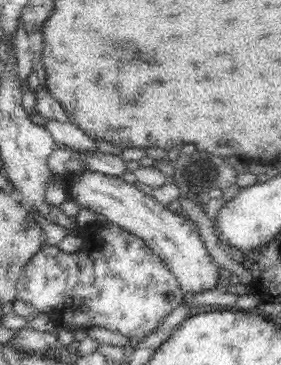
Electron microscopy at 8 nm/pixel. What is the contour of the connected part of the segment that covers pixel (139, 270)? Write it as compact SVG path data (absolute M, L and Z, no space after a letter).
M104 221L104 227L94 223L92 227L88 225L81 243L84 243L84 247L81 246L74 253L65 253L56 245L42 245L17 280L16 297L33 305L38 313L46 313L57 329L64 328L74 333L76 329L88 331L92 327L104 327L126 335L131 343L150 335L181 304L183 291L177 278L137 235Z

